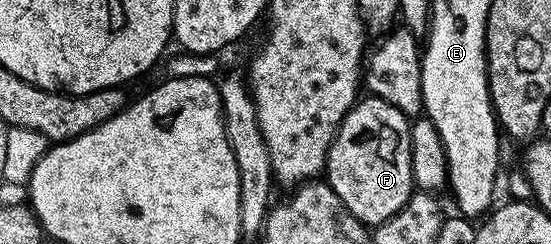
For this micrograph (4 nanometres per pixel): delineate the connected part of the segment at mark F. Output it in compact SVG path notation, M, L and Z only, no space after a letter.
M364 96L350 108L330 144L326 181L338 200L369 228L390 220L412 199L411 131L409 115L386 100Z

